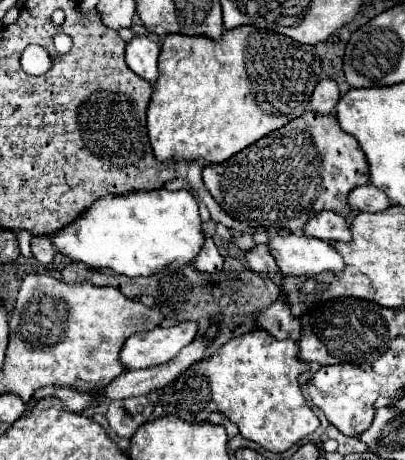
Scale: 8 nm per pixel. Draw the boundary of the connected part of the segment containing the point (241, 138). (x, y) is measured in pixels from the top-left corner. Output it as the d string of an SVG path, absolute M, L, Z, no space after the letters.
M252 25L224 31L220 41L208 37L166 35L158 57L158 79L148 105L148 137L154 157L160 161L202 159L208 165L224 163L246 145L252 145L300 117L308 109L306 97L312 95L320 79L320 57L316 59L316 55L314 47L292 41L280 33L260 29L258 35L258 29Z

